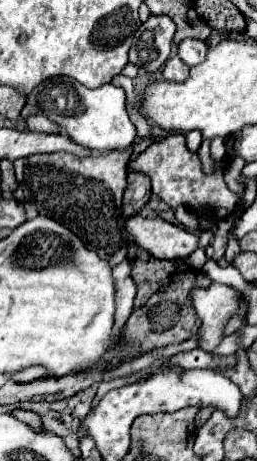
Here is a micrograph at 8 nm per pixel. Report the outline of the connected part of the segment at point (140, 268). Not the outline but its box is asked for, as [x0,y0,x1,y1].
[129,243,185,309]

